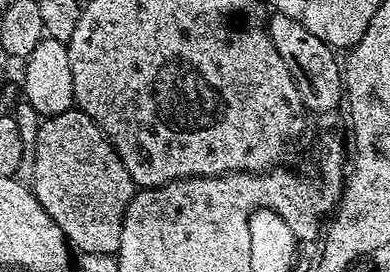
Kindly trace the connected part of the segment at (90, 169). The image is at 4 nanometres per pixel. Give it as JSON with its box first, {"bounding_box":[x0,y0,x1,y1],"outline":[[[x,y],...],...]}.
{"bounding_box":[32,107,136,254],"outline":[[[72,107],[55,117],[45,118],[38,127],[32,168],[34,168],[32,188],[36,199],[40,207],[44,207],[48,215],[52,215],[56,227],[64,231],[67,242],[75,250],[82,249],[83,254],[117,254],[120,247],[122,219],[126,214],[128,203],[134,197],[136,186],[128,175],[120,155],[114,150],[113,143],[103,135],[95,121],[77,107]]]}

